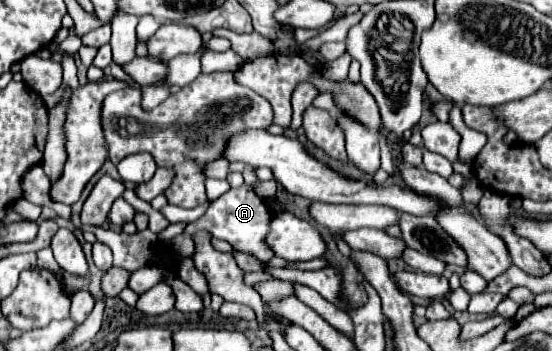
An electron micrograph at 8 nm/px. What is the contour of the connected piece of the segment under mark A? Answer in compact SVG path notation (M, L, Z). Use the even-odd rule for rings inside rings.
M241 186L241 188L231 188L229 192L225 192L223 196L219 196L217 200L211 202L209 210L205 212L203 218L199 218L197 222L191 222L185 226L185 232L189 236L197 234L199 230L207 230L213 238L219 240L227 240L233 250L237 252L245 252L245 254L253 254L259 260L265 260L263 264L267 264L267 260L275 258L273 250L267 246L267 234L269 234L269 222L271 222L271 210L267 206L265 200L261 200L251 186Z

